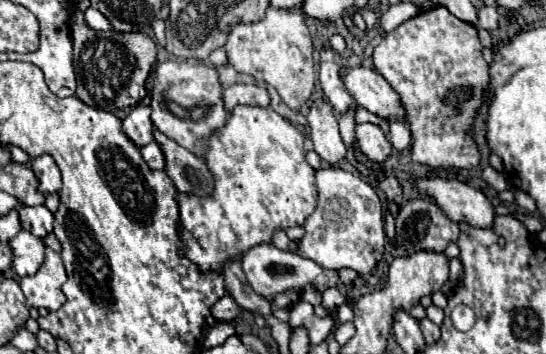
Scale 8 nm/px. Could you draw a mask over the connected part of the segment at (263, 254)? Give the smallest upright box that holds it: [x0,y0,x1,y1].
[242,245,338,301]

